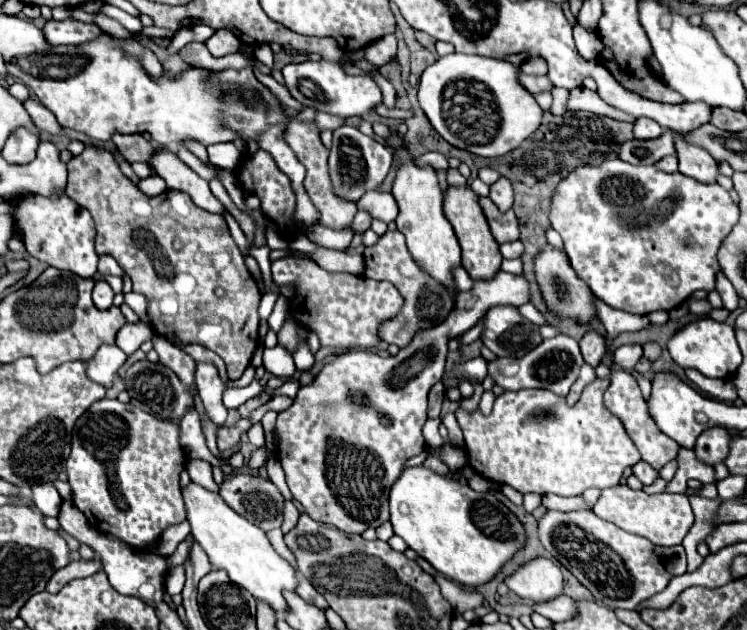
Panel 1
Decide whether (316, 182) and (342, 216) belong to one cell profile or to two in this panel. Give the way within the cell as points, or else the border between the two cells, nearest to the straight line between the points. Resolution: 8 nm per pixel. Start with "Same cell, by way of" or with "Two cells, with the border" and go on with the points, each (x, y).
Same cell, by way of (329, 199)

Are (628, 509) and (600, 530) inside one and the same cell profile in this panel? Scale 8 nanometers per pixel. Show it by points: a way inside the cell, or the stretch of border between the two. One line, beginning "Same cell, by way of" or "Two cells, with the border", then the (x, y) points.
Two cells, with the border (592, 508), (594, 514), (602, 518), (602, 520), (617, 524), (626, 532), (648, 538), (650, 542), (661, 547), (682, 545)

